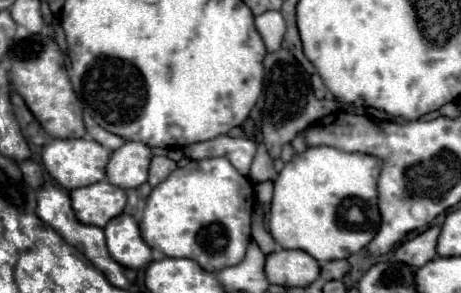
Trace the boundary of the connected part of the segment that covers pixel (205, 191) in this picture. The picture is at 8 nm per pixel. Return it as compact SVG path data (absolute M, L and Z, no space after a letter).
M190 160L186 166L176 168L162 184L150 192L140 230L150 248L160 250L172 258L196 260L208 272L220 272L242 262L252 240L252 208L254 184L248 182L248 178L244 180L244 176L230 164L230 160Z

